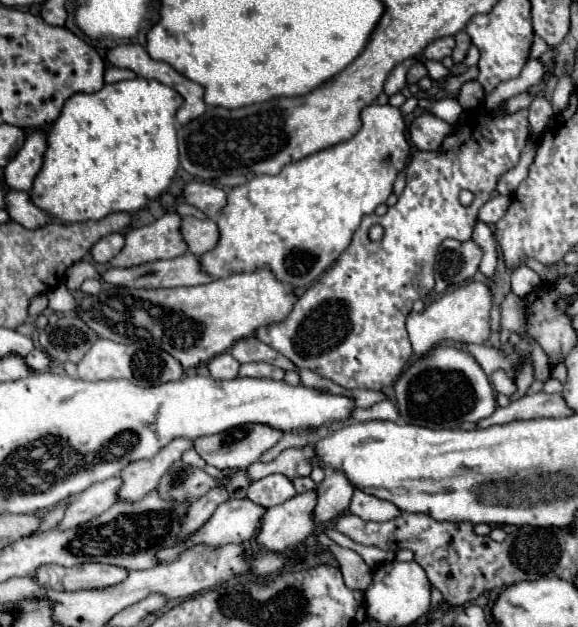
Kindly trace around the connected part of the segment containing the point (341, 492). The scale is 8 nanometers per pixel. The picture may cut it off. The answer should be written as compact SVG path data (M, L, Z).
M333 471L329 473L321 483L313 483L309 477L293 477L291 483L295 485L297 493L317 487L319 493L319 503L317 503L317 521L321 525L327 525L333 521L341 511L345 511L351 503L355 487L347 479L343 471Z

